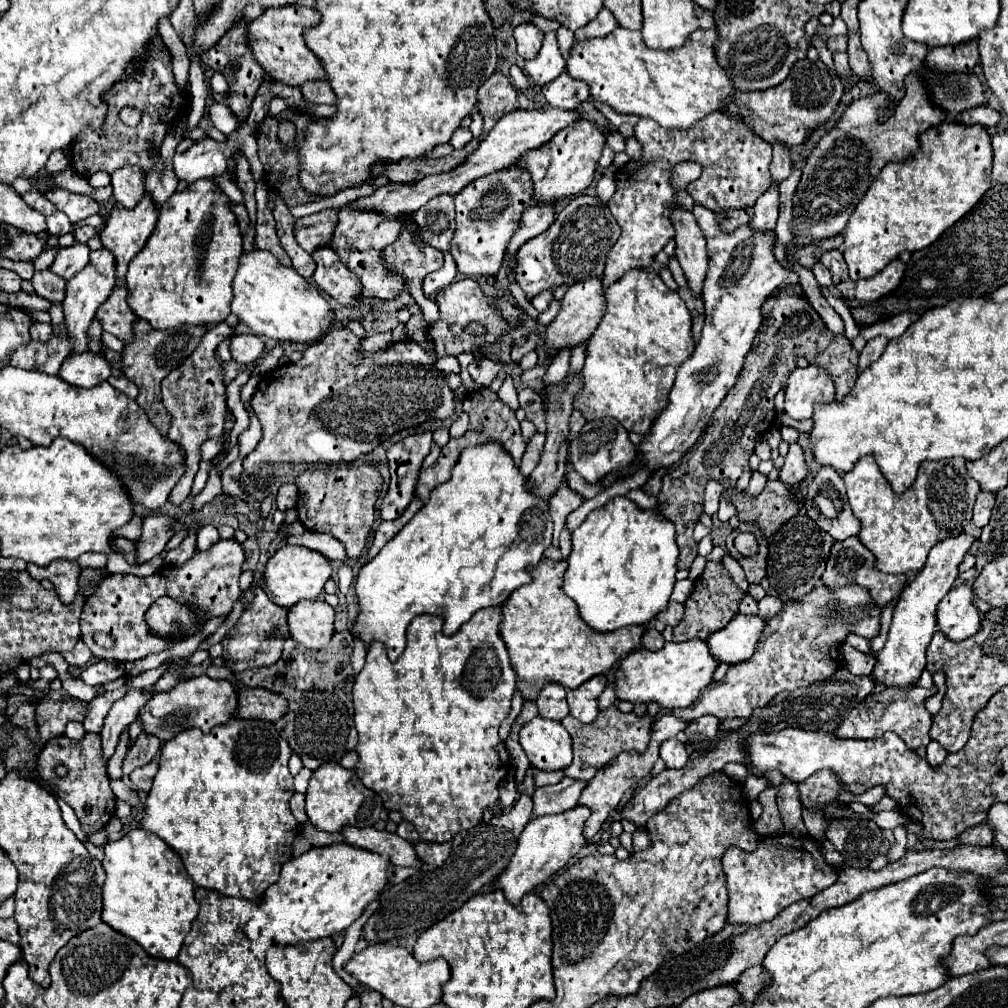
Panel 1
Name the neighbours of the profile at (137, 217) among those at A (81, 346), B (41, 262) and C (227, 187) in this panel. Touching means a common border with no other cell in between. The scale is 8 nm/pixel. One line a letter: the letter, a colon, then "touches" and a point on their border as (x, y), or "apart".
A: touches (114, 262)
B: apart
C: apart

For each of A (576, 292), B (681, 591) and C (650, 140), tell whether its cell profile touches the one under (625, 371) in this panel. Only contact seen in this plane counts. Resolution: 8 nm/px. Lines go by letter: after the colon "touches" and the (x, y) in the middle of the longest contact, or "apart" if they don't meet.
A: touches (602, 315)
B: apart
C: touches (625, 273)

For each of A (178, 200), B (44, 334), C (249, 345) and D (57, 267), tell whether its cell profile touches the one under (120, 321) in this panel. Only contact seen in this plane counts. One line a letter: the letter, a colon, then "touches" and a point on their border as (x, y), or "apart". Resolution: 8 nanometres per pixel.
A: touches (127, 301)
B: apart
C: apart
D: apart

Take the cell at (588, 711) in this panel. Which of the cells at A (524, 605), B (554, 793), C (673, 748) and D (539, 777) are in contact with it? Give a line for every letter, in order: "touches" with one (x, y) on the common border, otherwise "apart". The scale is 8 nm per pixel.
A: touches (587, 680)
B: apart
C: apart
D: apart

